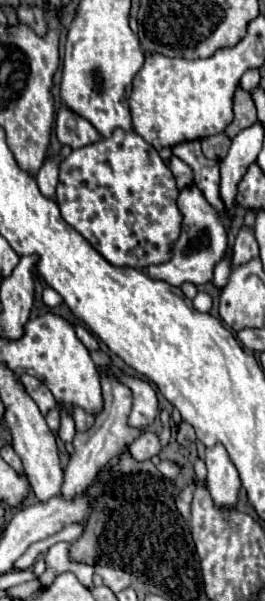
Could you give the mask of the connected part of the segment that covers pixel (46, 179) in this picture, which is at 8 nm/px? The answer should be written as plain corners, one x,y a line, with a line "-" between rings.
62,147
56,155
48,157
44,161
44,165
40,167
38,175
36,175
36,181
38,181
38,187
42,191
44,197
48,199
56,199
56,183
58,183
58,169
60,169
60,163
64,157
70,155
70,147

